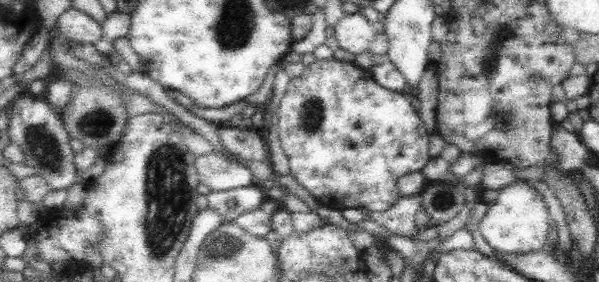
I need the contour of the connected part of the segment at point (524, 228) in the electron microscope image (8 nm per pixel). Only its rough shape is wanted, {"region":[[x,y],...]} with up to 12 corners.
{"region":[[526,182],[500,189],[478,229],[496,256],[545,250],[550,221]]}

